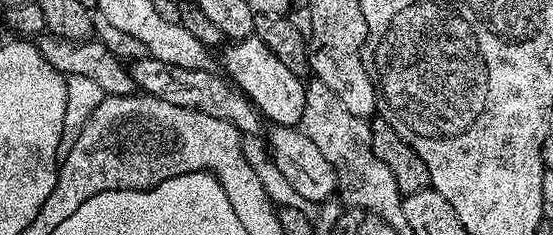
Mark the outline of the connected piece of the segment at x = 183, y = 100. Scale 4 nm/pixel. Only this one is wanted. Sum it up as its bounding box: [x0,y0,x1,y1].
[129,54,264,136]

